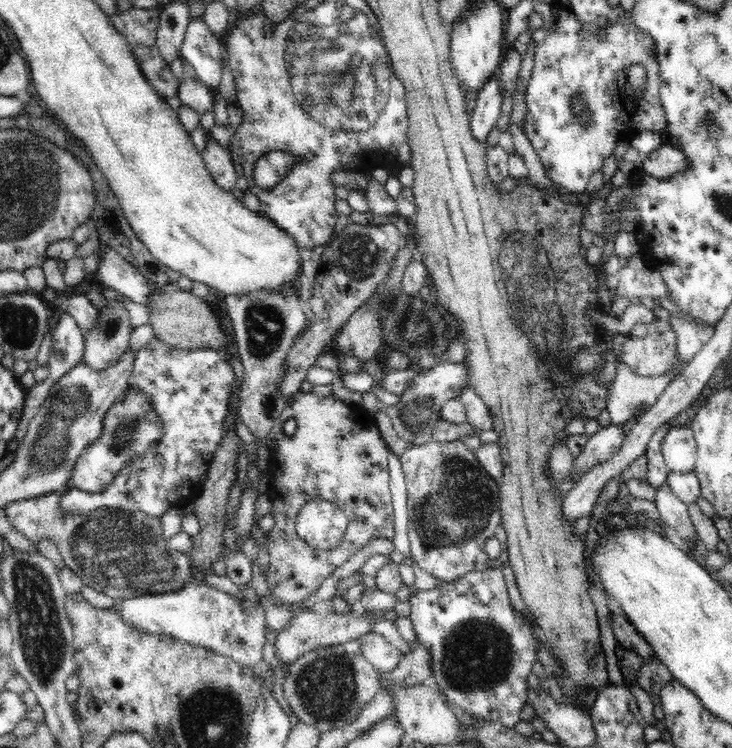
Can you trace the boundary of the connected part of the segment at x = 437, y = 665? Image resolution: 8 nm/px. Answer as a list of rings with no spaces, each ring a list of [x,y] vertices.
[[[491,568],[482,572],[464,574],[455,581],[442,581],[428,590],[419,590],[409,597],[409,618],[416,632],[415,642],[430,651],[431,673],[438,689],[446,695],[448,703],[456,704],[471,716],[500,722],[508,728],[518,724],[528,698],[528,676],[532,664],[539,660],[538,642],[541,632],[535,622],[530,623],[510,603],[510,596],[501,570]]]

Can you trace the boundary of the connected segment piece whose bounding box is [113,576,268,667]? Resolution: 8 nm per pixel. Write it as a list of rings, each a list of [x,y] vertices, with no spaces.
[[[193,576],[180,590],[136,598],[116,598],[113,607],[126,623],[141,631],[166,634],[194,646],[205,646],[247,667],[256,666],[262,660],[268,630],[262,604],[248,599],[237,600]]]

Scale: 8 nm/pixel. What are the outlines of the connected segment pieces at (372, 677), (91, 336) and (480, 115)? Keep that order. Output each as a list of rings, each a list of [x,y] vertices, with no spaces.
[[[361,637],[349,640],[344,644],[318,647],[305,652],[289,666],[289,674],[286,674],[283,683],[286,701],[293,710],[297,720],[315,726],[320,732],[346,728],[358,717],[361,708],[370,703],[380,689],[377,671],[361,653]]]
[[[108,299],[105,307],[98,311],[98,320],[88,332],[85,332],[84,357],[85,364],[94,371],[104,370],[118,362],[122,353],[130,347],[130,338],[134,326],[124,305],[118,301]]]
[[[493,77],[479,90],[476,106],[470,117],[470,128],[472,135],[477,141],[486,142],[486,137],[497,123],[503,104],[502,93],[500,93],[501,82],[499,78]]]

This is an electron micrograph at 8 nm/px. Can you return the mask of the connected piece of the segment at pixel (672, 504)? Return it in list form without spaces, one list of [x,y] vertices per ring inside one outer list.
[[[664,482],[656,491],[656,503],[662,519],[666,521],[666,526],[675,528],[680,538],[685,542],[684,546],[694,548],[699,538],[693,529],[694,525],[688,514],[687,504],[680,501],[676,494],[670,489],[668,482]]]

